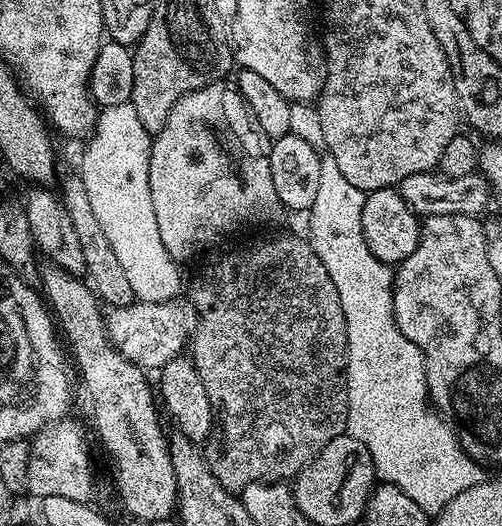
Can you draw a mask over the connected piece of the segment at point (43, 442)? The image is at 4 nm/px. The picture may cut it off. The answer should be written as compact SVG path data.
M74 417L57 419L54 423L48 423L45 428L32 436L29 444L31 461L27 465L27 481L25 488L28 494L37 495L38 500L47 497L67 497L71 501L89 503L93 495L93 455L89 452L89 439L85 436L85 427Z

